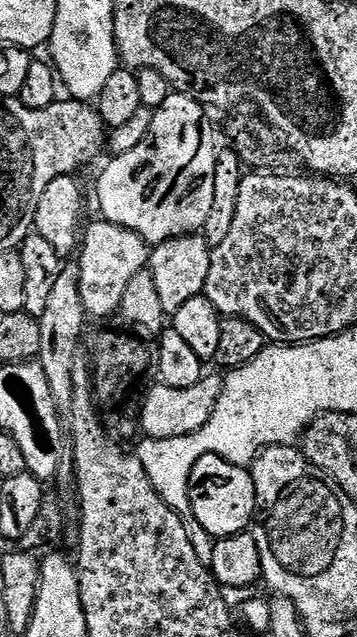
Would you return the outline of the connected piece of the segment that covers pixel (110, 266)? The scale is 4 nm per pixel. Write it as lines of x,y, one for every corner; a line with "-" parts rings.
96,218
92,225
82,232
82,247
79,249
78,279
80,297
84,300
84,310
89,317
108,316
119,313
122,294
138,270
148,267
150,245
136,232
111,224
109,220

